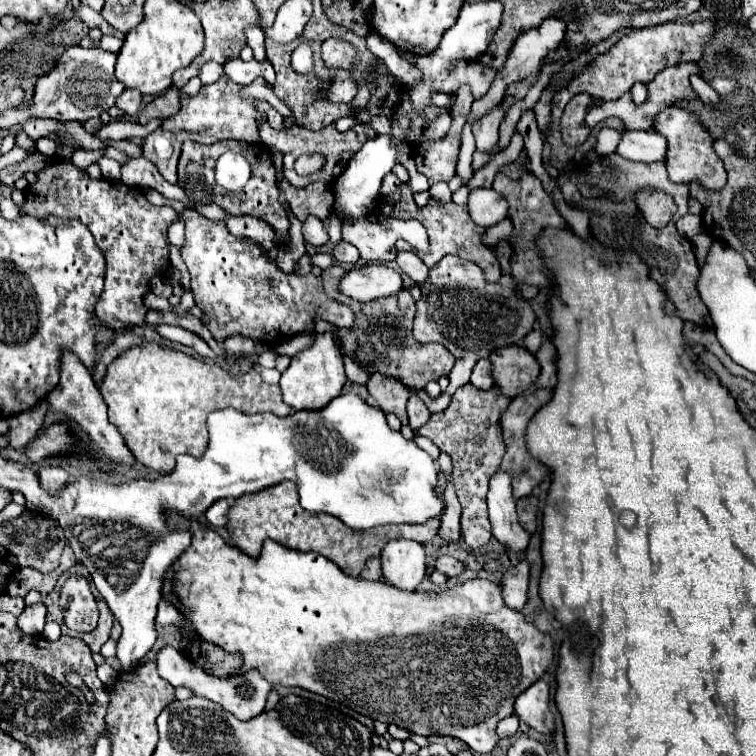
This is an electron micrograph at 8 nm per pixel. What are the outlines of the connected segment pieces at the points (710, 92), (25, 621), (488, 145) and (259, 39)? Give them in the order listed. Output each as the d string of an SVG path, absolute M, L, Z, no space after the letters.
M691 76L691 86L693 86L693 90L697 92L697 96L703 104L713 104L715 106L719 102L717 92L701 76Z
M27 606L23 614L17 618L17 628L25 634L41 634L45 626L45 606Z
M495 106L491 112L487 112L485 116L481 116L479 120L473 122L473 136L477 140L477 150L489 152L497 146L499 124L503 122L503 118L505 118L503 108Z
M261 28L247 30L247 44L253 48L253 58L257 62L267 60L267 56L265 56L265 36L263 36Z

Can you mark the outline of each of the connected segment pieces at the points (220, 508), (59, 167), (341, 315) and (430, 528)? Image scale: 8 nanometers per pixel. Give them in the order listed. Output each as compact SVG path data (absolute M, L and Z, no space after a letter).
M219 500L205 510L205 520L211 526L225 526L227 524L227 510L229 510L227 500Z
M49 158L45 168L37 170L37 180L27 186L27 200L21 212L35 218L53 214L83 222L105 256L105 288L95 304L97 318L111 330L145 324L147 308L143 298L149 292L149 280L153 276L167 278L171 270L167 228L179 218L171 206L153 206L141 188L107 178L93 180L85 170L73 166L71 160Z
M183 210L181 218L185 222L185 246L181 248L181 256L191 274L191 292L195 298L195 306L203 310L201 320L219 344L231 336L243 336L243 338L261 340L267 346L277 346L279 342L283 342L285 338L293 334L311 332L315 316L321 316L323 320L339 328L353 326L353 320L355 320L353 310L349 306L343 306L327 298L319 276L283 274L275 262L267 260L267 254L263 248L259 248L251 240L239 240L233 234L229 234L225 222L213 222L197 214L195 210Z
M427 520L425 524L413 524L411 526L411 540L417 540L419 544L427 544L429 540L435 538L437 532L437 522Z

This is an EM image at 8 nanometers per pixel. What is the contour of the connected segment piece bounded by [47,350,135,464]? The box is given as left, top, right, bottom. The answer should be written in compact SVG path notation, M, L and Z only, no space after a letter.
M63 350L61 354L61 378L55 390L47 396L47 402L53 406L53 410L63 412L71 422L77 422L77 426L83 430L83 434L91 440L93 446L101 448L109 460L123 462L123 464L133 464L135 458L131 450L127 450L121 434L115 430L113 424L107 420L107 406L91 378L91 372L85 368L85 364L79 360L77 354Z

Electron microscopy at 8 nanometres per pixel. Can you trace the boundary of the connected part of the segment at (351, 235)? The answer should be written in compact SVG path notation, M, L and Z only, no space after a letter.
M369 214L367 218L361 218L359 222L343 224L343 240L353 244L359 250L361 258L367 262L393 262L397 256L397 248L395 248L397 240L407 240L411 246L415 246L421 252L427 250L427 238L423 242L419 228L421 226L415 220L407 222L407 220L395 220L385 214Z

